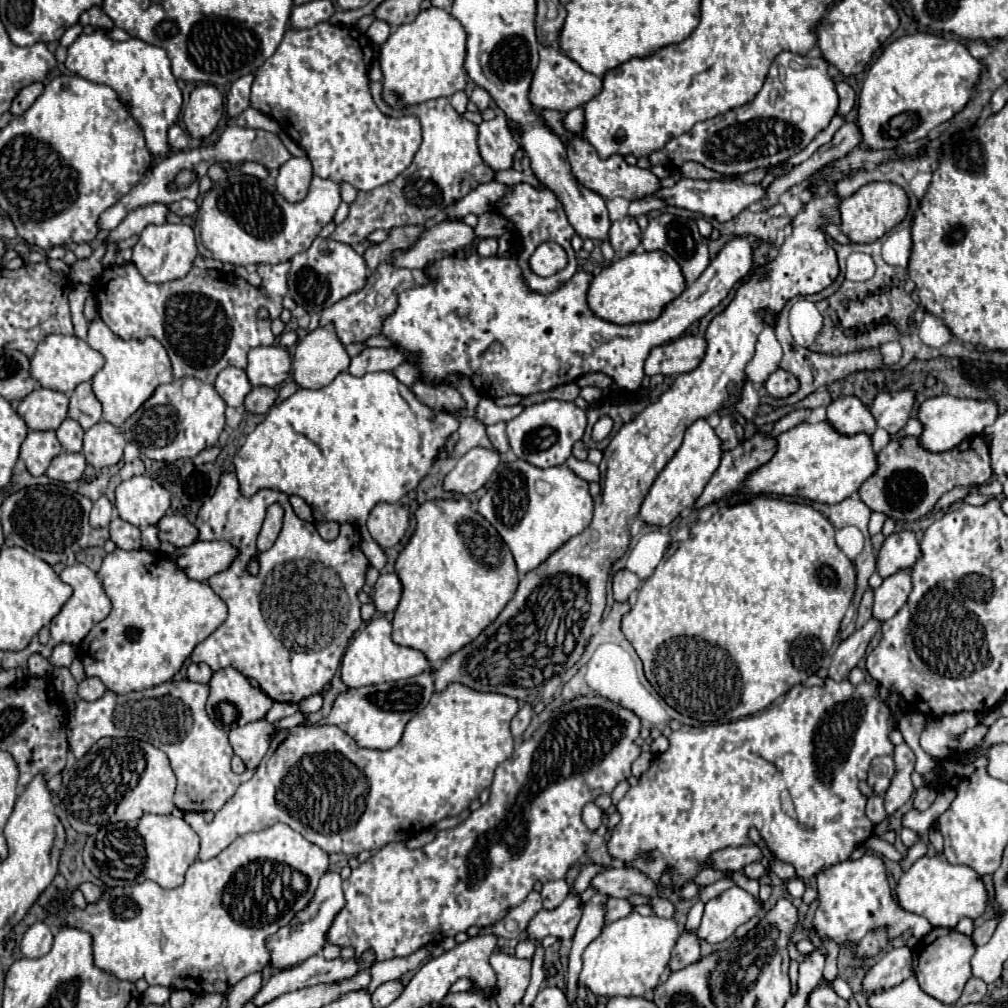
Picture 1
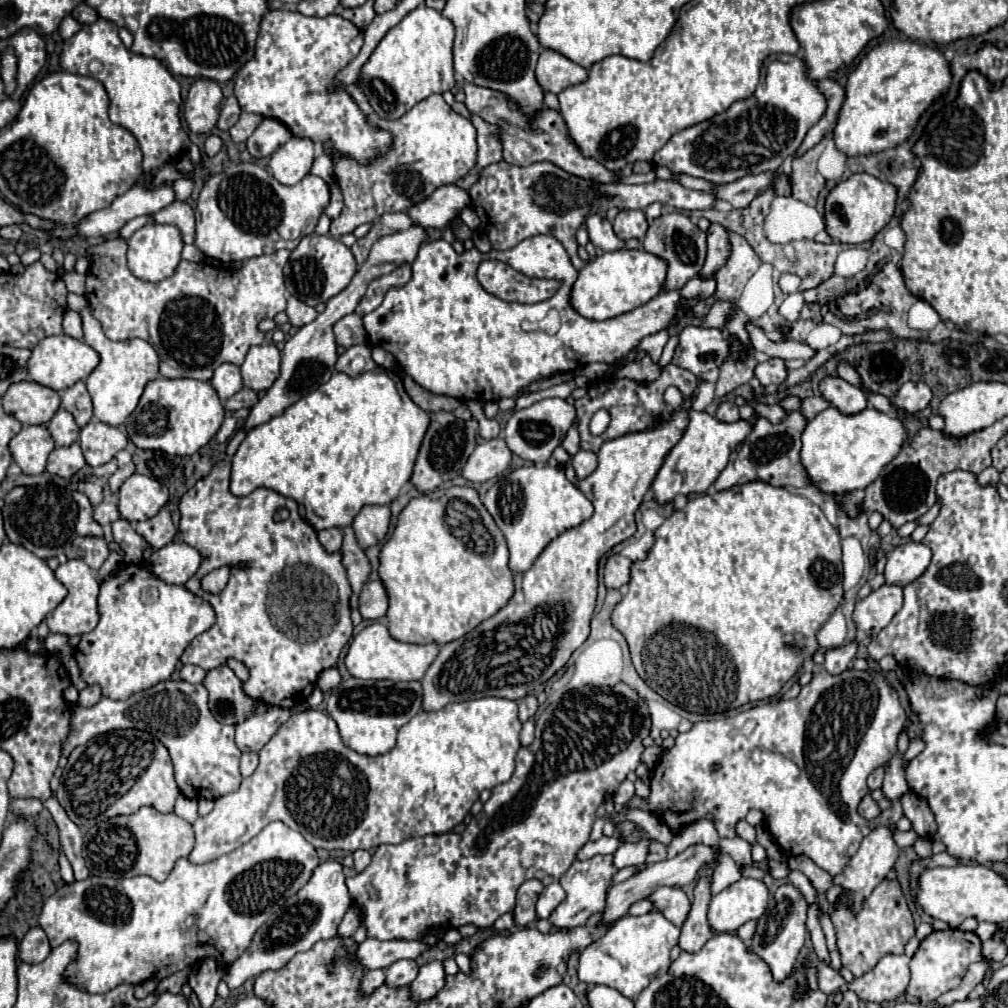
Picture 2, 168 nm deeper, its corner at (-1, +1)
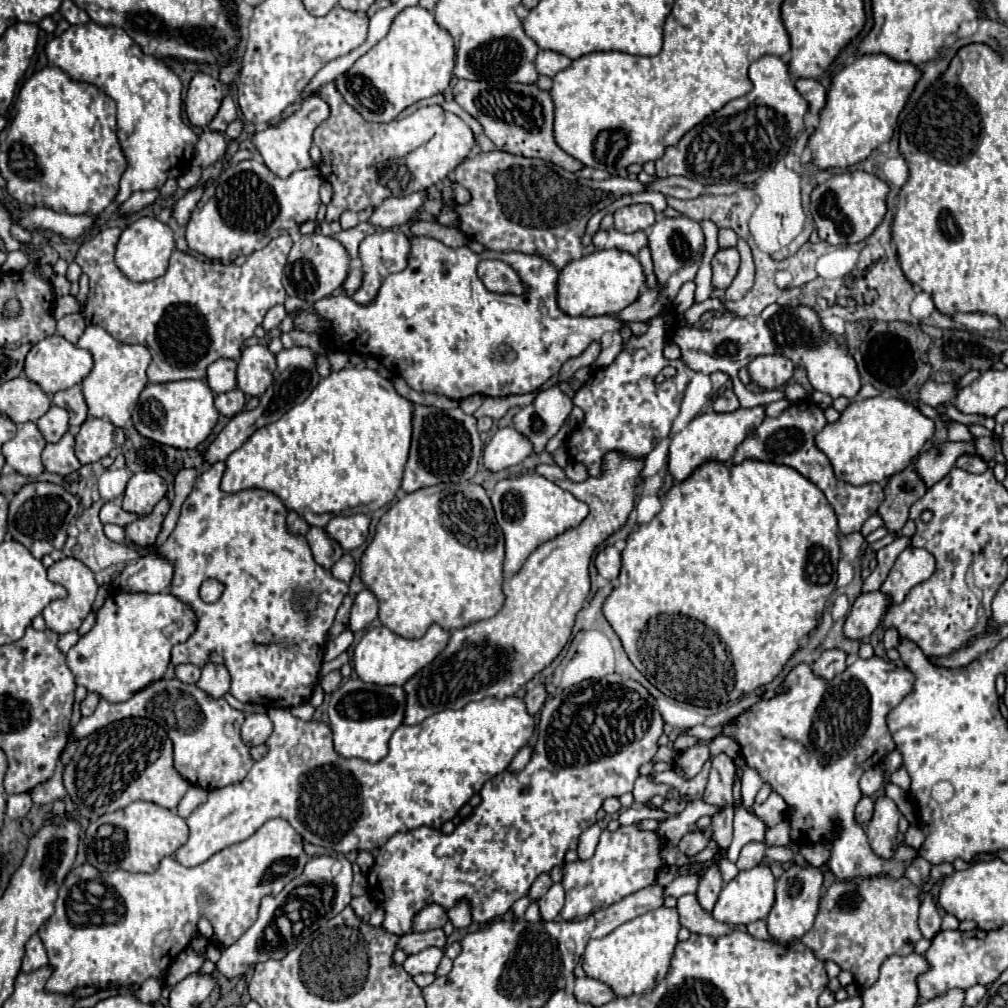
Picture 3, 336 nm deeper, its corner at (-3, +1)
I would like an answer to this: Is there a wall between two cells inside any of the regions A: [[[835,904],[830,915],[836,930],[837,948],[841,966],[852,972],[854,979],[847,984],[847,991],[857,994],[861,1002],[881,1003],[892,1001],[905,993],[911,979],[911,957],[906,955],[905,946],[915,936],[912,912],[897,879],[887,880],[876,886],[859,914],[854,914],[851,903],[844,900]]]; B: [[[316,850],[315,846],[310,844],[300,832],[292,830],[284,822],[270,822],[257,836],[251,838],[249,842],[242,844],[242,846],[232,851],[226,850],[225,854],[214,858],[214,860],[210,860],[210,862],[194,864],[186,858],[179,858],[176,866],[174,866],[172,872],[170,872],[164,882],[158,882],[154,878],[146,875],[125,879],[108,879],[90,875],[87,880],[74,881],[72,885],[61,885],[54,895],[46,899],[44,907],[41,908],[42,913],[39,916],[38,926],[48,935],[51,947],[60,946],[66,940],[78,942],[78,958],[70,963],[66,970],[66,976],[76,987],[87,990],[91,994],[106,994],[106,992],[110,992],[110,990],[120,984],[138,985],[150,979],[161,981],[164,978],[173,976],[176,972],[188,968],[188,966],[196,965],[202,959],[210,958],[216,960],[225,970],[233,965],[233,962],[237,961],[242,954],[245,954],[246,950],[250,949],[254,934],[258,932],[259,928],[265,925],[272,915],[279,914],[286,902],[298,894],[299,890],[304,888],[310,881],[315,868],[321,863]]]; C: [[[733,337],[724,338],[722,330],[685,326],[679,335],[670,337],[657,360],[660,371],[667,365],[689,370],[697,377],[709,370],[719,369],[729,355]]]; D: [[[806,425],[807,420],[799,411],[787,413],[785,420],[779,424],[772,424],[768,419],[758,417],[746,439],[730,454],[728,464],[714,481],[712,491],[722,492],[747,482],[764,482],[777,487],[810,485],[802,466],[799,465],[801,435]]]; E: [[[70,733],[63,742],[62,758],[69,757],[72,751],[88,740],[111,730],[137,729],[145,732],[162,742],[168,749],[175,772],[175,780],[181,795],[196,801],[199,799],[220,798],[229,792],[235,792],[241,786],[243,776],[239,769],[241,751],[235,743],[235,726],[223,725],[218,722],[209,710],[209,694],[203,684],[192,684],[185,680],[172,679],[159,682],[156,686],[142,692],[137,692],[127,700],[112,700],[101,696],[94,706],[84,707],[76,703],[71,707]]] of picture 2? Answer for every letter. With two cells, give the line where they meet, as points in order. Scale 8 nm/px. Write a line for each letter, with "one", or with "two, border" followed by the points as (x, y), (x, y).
A: two, border (904, 953), (886, 953), (871, 968), (854, 977)
B: one
C: two, border (677, 336), (678, 341), (670, 363)
D: one
E: one

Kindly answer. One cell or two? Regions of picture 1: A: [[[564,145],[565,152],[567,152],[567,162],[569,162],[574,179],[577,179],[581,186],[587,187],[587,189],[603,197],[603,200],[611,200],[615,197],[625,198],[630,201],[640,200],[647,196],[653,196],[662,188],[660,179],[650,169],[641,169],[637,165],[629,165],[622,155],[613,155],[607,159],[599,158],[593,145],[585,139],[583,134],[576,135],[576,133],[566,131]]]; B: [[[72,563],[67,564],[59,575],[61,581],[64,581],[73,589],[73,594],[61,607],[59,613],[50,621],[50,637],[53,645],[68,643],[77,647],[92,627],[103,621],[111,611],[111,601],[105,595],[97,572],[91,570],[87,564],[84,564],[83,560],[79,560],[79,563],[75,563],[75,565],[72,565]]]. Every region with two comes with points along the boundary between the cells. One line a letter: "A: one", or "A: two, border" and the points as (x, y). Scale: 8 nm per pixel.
A: one
B: one

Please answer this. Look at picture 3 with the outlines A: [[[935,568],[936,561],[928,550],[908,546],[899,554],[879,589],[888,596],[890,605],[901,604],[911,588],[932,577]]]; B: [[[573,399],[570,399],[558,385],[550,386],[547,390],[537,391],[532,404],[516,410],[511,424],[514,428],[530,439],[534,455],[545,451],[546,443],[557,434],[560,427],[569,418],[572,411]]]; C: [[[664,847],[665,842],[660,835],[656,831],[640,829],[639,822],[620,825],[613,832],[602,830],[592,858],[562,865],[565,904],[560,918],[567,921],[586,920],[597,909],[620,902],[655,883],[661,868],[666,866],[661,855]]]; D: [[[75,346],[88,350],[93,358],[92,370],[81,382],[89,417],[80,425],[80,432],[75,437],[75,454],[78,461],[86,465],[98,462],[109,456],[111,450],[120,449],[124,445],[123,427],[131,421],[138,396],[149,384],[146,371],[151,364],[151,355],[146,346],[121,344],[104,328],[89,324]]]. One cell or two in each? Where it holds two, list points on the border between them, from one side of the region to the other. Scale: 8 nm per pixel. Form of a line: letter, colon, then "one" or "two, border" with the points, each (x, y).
A: one
B: one
C: one
D: two, border (89, 417), (105, 417), (122, 428)

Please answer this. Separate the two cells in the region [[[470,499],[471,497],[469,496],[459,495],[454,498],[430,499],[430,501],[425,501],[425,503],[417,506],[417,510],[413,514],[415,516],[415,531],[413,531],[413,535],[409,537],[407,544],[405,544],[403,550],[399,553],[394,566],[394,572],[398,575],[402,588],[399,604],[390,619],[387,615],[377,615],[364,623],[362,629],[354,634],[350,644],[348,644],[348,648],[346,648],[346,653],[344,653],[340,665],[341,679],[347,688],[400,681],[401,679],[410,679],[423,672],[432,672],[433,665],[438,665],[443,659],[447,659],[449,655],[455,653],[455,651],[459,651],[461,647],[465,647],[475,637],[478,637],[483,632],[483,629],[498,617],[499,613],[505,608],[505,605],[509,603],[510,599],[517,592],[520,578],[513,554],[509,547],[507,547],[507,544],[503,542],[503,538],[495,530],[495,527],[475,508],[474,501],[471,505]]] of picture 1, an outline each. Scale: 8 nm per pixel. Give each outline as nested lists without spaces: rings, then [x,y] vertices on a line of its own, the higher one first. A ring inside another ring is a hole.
[[[459,495],[454,498],[430,499],[430,501],[419,504],[413,514],[415,516],[415,531],[413,531],[413,535],[409,537],[407,544],[405,544],[401,553],[399,553],[397,561],[395,561],[394,572],[398,575],[399,581],[401,581],[402,591],[397,609],[395,609],[393,615],[390,617],[392,622],[392,640],[397,645],[411,647],[418,650],[418,652],[423,652],[432,665],[438,665],[443,659],[447,659],[449,655],[455,653],[455,651],[459,651],[461,647],[465,647],[475,637],[478,637],[483,632],[483,629],[498,617],[499,613],[505,608],[505,605],[513,598],[520,581],[516,563],[509,547],[503,542],[503,538],[495,530],[495,527],[478,512],[474,501],[471,505],[470,499],[471,497],[469,496]]]
[[[377,615],[364,623],[354,634],[340,665],[341,679],[347,688],[410,679],[423,672],[432,672],[433,665],[423,652],[397,645],[392,640],[392,622],[387,615]]]

